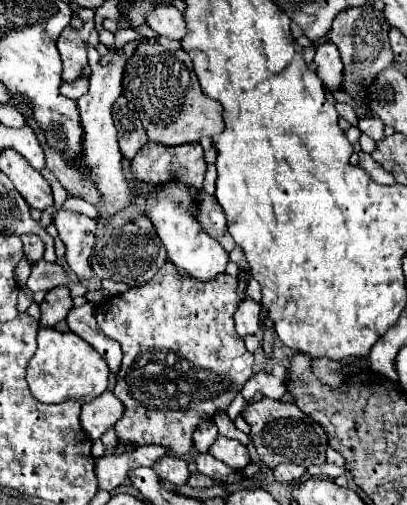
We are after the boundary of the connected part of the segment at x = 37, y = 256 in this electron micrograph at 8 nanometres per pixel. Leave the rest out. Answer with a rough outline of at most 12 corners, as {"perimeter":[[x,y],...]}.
{"perimeter":[[21,236],[31,264],[43,258],[45,242],[39,236]]}

